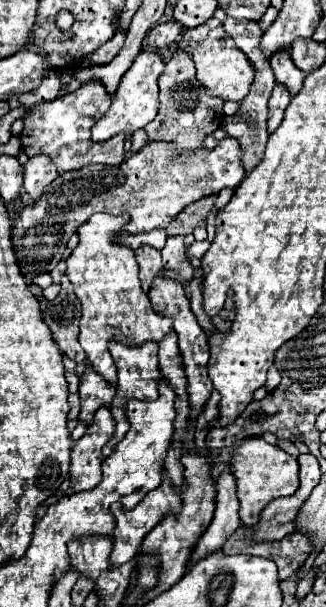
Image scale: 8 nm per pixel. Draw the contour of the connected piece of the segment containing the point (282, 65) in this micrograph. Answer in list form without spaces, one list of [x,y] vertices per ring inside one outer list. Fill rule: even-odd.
[[[278,50],[276,54],[272,54],[270,66],[274,70],[276,82],[284,84],[292,94],[296,94],[302,88],[302,82],[304,82],[306,76],[296,68],[288,50]]]

